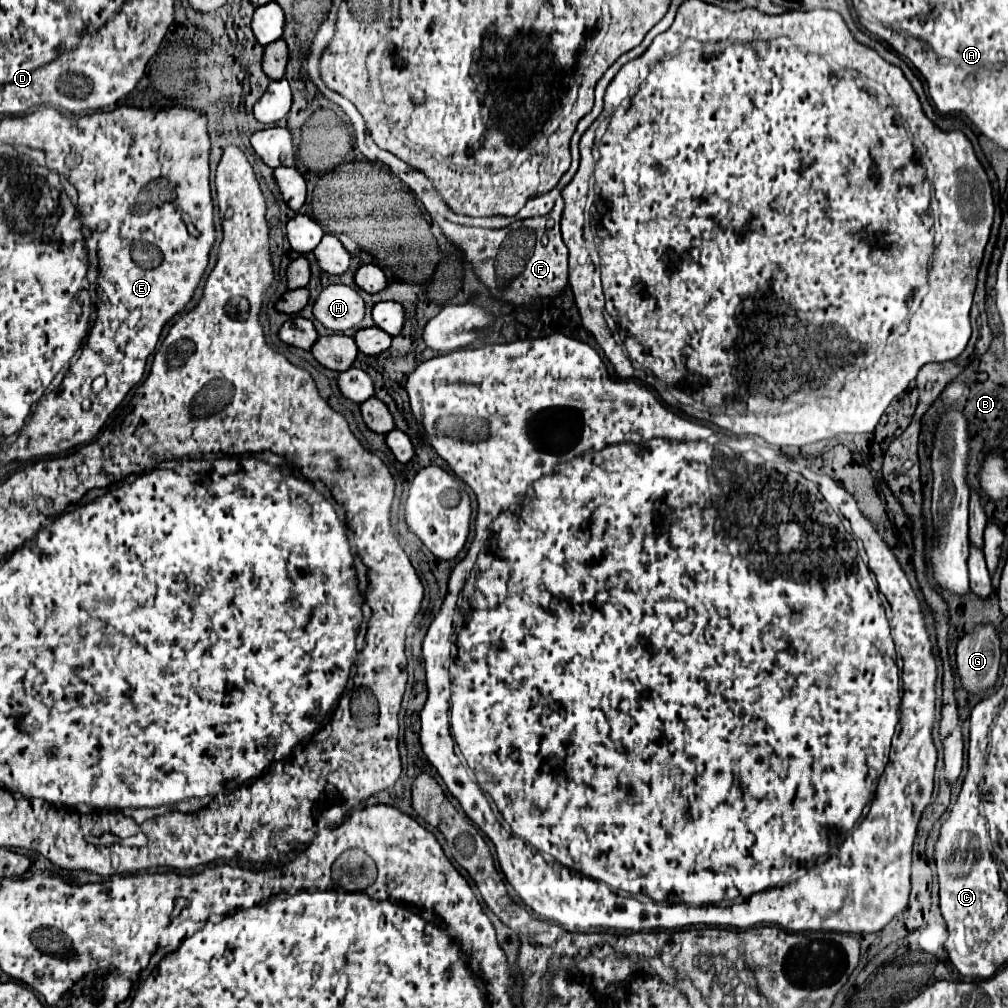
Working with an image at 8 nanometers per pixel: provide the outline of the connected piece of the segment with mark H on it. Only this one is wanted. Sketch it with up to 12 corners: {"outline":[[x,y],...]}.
{"outline":[[346,284],[316,298],[324,328],[346,332],[364,318],[364,300]]}

